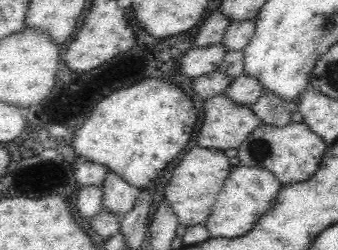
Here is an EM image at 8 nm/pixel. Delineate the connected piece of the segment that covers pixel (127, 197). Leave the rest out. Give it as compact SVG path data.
M108 172L103 187L102 207L110 209L112 213L120 217L131 209L135 198L139 195L138 187L132 186L130 182L114 172Z

